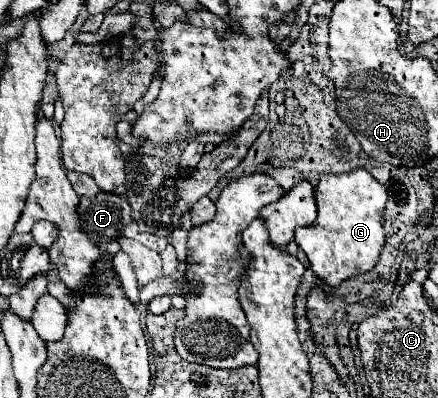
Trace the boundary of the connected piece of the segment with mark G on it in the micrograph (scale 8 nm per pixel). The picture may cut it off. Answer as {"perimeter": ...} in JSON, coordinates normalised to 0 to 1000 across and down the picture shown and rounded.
{"perimeter":[[[831,422],[790,432],[790,437],[735,437],[721,467],[721,513],[726,513],[726,548],[717,563],[676,578],[676,613],[694,628],[699,648],[708,653],[712,683],[744,709],[749,719],[772,719],[776,709],[836,688],[858,668],[863,638],[877,618],[877,568],[872,538],[881,523],[881,472]]]}

